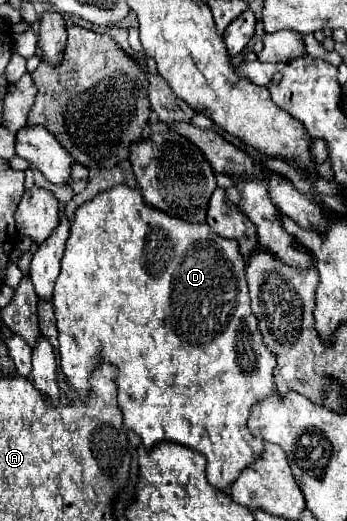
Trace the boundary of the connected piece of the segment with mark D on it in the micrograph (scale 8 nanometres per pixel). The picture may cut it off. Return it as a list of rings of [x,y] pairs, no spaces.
[[[113,186],[111,190],[95,196],[91,202],[85,202],[77,208],[75,218],[71,222],[71,234],[65,244],[65,256],[61,260],[61,274],[55,282],[53,292],[53,306],[59,330],[59,354],[61,354],[61,368],[67,382],[77,392],[89,392],[89,376],[97,370],[101,362],[107,362],[117,368],[115,384],[119,388],[119,406],[123,410],[123,422],[135,434],[141,436],[145,450],[151,450],[159,442],[175,442],[187,446],[207,458],[207,480],[213,488],[227,492],[227,488],[239,478],[239,474],[251,466],[263,454],[263,442],[259,438],[251,438],[247,428],[247,420],[251,408],[271,392],[275,392],[273,370],[275,370],[275,356],[263,346],[255,316],[249,308],[249,294],[247,294],[247,280],[245,280],[245,262],[239,258],[237,242],[227,238],[219,238],[209,230],[207,224],[195,226],[193,222],[179,222],[177,218],[167,218],[167,214],[159,214],[159,210],[151,210],[145,206],[139,190],[131,190],[129,186]]]

